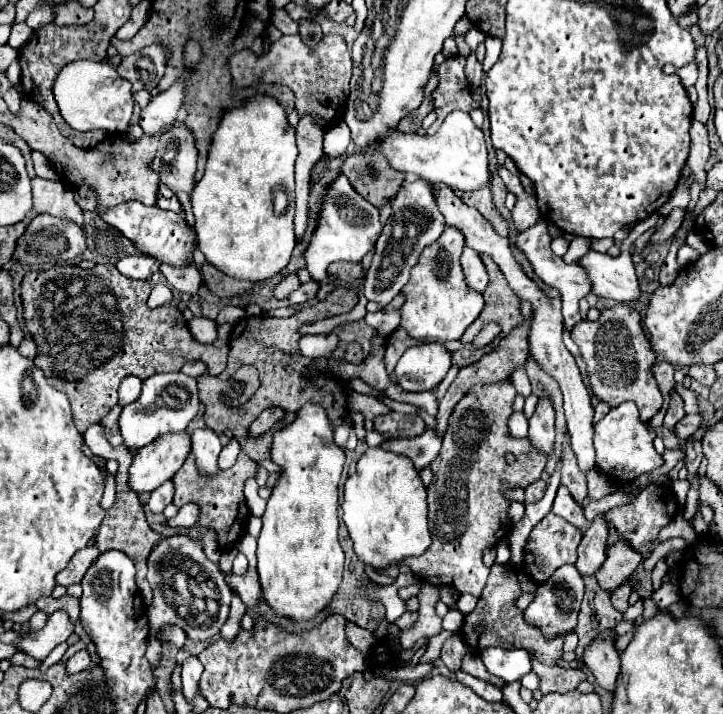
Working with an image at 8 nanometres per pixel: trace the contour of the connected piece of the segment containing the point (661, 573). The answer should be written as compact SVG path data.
M661 559L653 569L653 589L655 591L661 587L661 579L665 577L665 573L670 574L671 570L667 572L667 563L665 563L665 559Z

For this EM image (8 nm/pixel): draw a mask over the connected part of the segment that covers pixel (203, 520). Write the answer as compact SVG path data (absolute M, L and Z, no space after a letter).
M245 453L239 455L237 463L231 469L221 471L217 477L213 479L205 479L197 473L195 467L195 457L189 455L187 461L183 463L183 467L173 475L173 483L175 483L175 505L181 507L189 501L195 501L201 507L201 515L199 515L199 525L215 529L219 535L219 547L221 549L229 549L237 543L237 539L243 537L245 527L247 527L247 519L249 519L249 509L245 505L245 495L243 495L243 483L247 477L255 475L255 463L251 459L247 459Z

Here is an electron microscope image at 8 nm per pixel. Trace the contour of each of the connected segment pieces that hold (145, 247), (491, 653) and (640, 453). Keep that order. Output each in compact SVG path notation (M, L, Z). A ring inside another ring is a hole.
M139 201L121 203L107 213L101 215L109 225L119 229L139 253L151 255L159 263L167 263L171 267L185 267L193 263L193 249L197 247L197 233L187 225L187 221L173 211L163 211L159 207L147 207Z
M491 647L483 653L479 653L479 657L491 675L497 675L507 683L519 681L523 675L533 671L533 667L531 667L533 657L529 655L529 651L523 651L523 649Z
M631 401L621 403L613 407L599 423L595 423L597 467L613 479L633 481L635 477L649 473L663 463L663 457L653 447L653 439L655 439L655 429L647 421L641 421L635 403ZM619 473L627 473L627 475L619 475Z

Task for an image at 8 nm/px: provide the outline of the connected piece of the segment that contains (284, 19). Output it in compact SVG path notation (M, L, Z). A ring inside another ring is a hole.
M273 9L271 23L273 23L281 33L285 33L285 35L295 35L295 33L299 33L297 21L293 21L285 9Z

